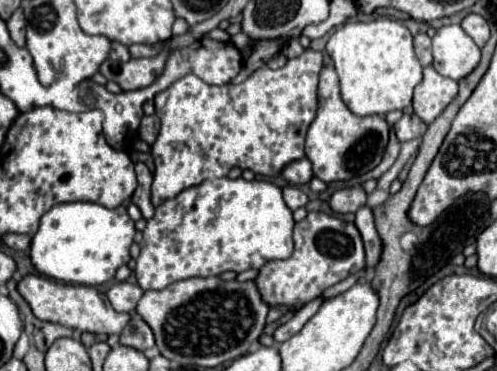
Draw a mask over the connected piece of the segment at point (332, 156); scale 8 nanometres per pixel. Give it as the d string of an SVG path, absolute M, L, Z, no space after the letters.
M325 65L319 75L319 109L317 117L307 131L305 153L313 165L313 175L325 183L349 181L379 165L383 159L389 137L389 125L381 115L359 117L353 115L339 95L337 73L331 65Z

